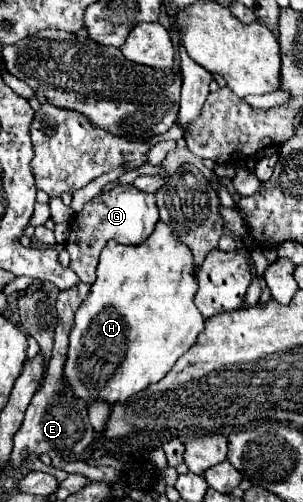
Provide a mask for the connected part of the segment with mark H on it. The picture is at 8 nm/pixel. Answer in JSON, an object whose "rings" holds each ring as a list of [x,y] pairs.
{"rings":[[[157,224],[153,234],[137,246],[123,246],[111,240],[101,252],[97,280],[75,312],[75,324],[69,332],[69,352],[63,380],[73,390],[75,398],[81,398],[87,406],[93,400],[103,400],[113,406],[127,402],[149,384],[159,382],[173,368],[173,364],[197,342],[197,336],[205,326],[201,312],[193,304],[195,292],[197,280],[193,254],[165,224]]]}

